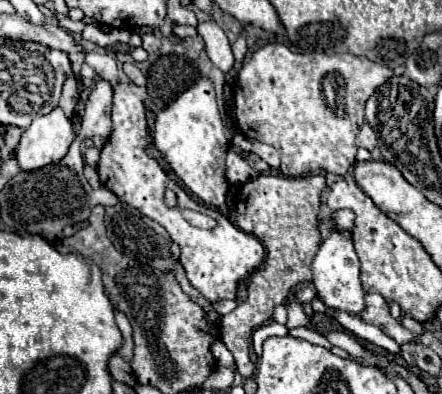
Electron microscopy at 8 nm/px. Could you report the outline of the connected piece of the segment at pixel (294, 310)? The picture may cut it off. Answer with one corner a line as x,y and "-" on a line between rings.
294,301
294,303
288,303
288,323
286,323
288,329
294,329
294,327
306,327
310,331
316,331
312,319
306,315
304,311
304,305

